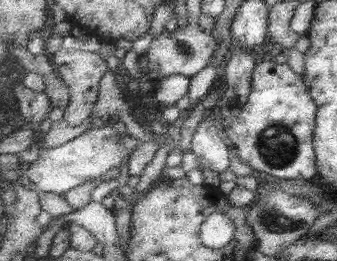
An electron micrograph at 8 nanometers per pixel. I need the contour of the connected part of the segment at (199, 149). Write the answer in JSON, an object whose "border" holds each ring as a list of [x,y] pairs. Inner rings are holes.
{"border":[[[213,114],[203,117],[198,123],[192,137],[190,151],[197,159],[197,163],[205,168],[210,168],[219,174],[229,170],[231,154],[215,128]]]}

